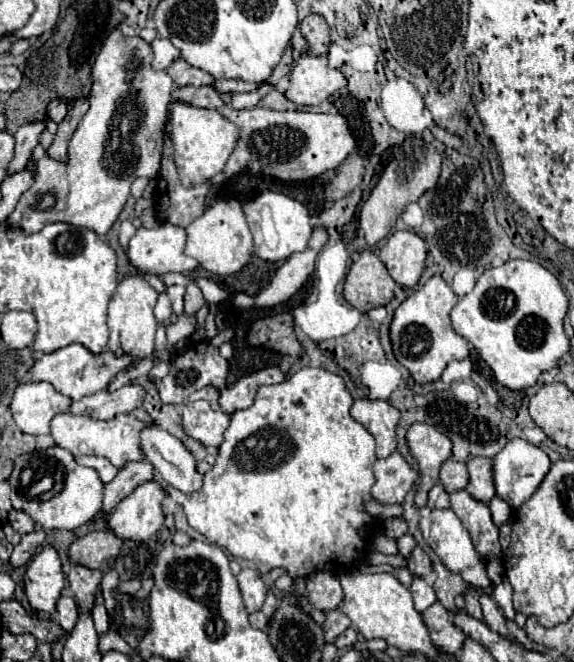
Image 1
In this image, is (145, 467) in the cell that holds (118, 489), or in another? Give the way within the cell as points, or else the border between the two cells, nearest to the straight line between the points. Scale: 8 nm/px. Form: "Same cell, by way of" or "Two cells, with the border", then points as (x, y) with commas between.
Same cell, by way of (127, 474)

